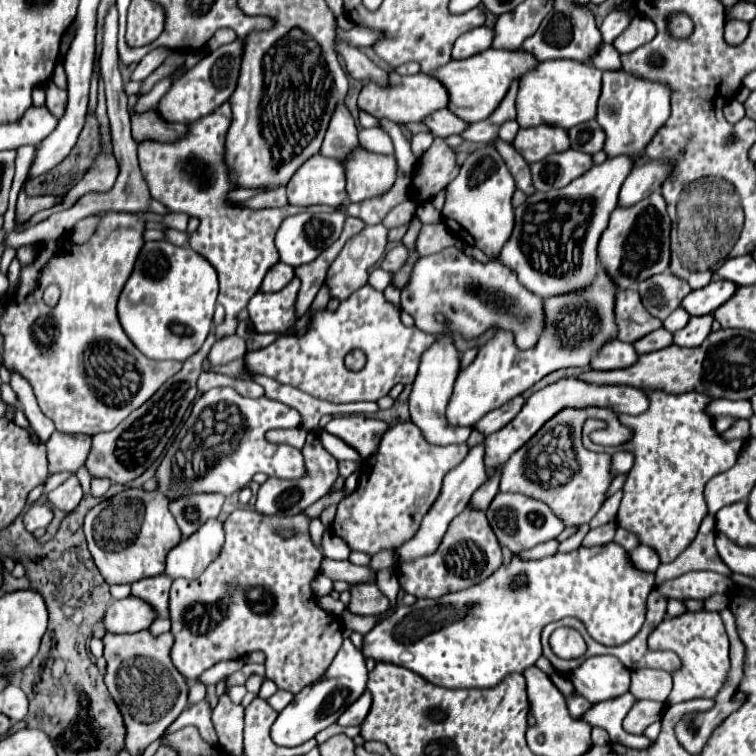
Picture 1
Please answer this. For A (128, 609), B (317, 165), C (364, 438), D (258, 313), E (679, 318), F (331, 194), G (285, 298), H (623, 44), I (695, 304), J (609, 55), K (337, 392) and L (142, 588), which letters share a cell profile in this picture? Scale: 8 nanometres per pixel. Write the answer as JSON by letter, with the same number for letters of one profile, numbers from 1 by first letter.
{"A":1,"B":2,"C":3,"D":4,"E":5,"F":2,"G":4,"H":6,"I":7,"J":8,"K":9,"L":10}

